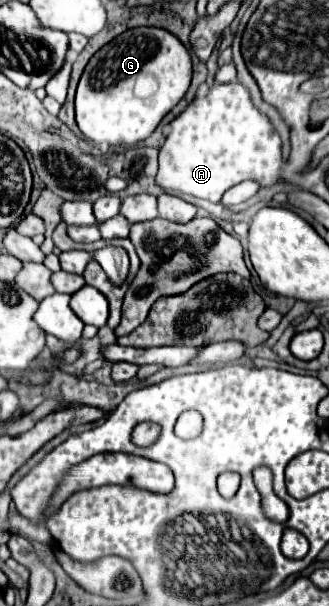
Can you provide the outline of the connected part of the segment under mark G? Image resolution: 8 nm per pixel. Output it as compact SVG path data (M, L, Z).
M153 26L125 30L89 60L75 96L77 126L95 144L135 146L151 136L163 116L185 96L191 76L191 54L177 36Z

